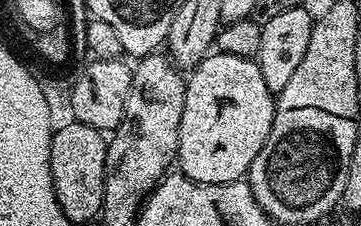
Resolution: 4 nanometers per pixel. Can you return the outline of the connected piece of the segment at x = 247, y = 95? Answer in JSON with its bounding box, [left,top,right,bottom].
[178,53,276,183]

